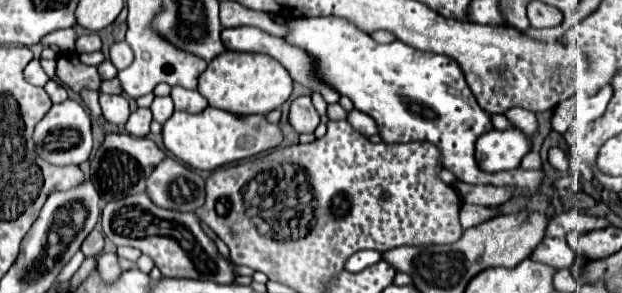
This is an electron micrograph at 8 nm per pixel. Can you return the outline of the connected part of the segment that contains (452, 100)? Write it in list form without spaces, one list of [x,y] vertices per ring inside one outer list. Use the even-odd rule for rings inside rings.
[[[280,17],[276,21],[290,27],[288,43],[308,51],[316,59],[318,77],[328,81],[340,95],[350,97],[358,111],[376,121],[384,143],[428,141],[438,147],[442,169],[452,171],[454,177],[464,183],[512,187],[514,197],[528,197],[540,189],[546,177],[542,169],[516,167],[506,171],[506,175],[498,175],[478,167],[474,143],[484,131],[490,131],[492,123],[488,113],[476,103],[454,59],[412,49],[402,41],[380,45],[368,33],[340,17]]]

